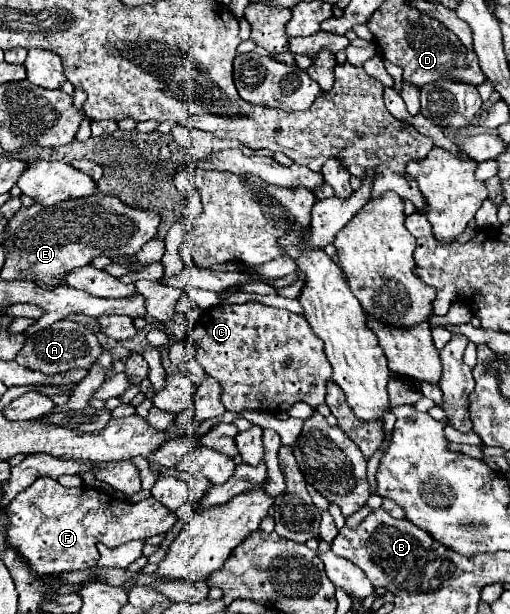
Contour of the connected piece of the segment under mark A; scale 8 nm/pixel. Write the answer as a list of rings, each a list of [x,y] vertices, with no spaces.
[[[62,319],[62,321],[56,321],[54,325],[50,325],[48,329],[42,329],[38,333],[30,335],[26,339],[22,351],[16,355],[16,363],[22,367],[28,367],[28,369],[34,369],[34,371],[42,371],[46,375],[54,375],[54,373],[64,373],[64,371],[76,369],[76,367],[90,369],[100,353],[102,353],[102,347],[100,347],[96,335],[88,327]]]

